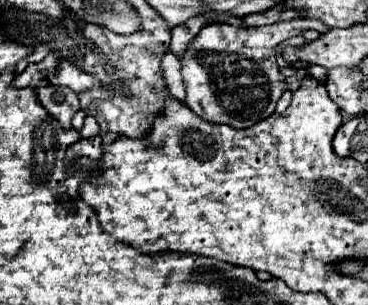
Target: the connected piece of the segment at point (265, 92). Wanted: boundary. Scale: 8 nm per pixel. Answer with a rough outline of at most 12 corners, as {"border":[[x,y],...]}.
{"border":[[308,18],[206,24],[182,58],[186,106],[250,128],[286,92],[276,46]]}

